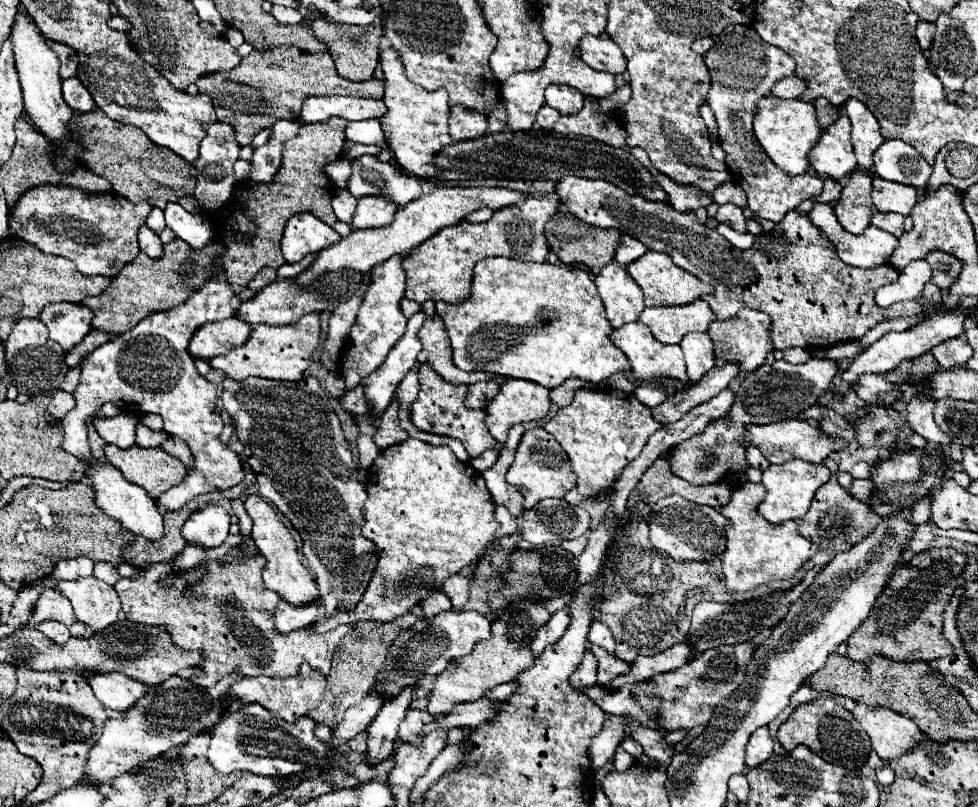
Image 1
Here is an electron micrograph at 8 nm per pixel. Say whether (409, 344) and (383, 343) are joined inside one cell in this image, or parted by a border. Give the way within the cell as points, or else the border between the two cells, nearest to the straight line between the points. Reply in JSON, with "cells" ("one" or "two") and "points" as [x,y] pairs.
{"cells":"two","points":[[360,385],[360,382],[366,376],[380,368],[388,357],[390,350],[400,341],[407,328],[407,319]]}

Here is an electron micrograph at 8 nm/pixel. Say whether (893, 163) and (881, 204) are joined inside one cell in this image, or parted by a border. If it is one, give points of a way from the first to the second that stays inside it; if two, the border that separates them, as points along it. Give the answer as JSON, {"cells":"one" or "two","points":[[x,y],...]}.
{"cells":"two","points":[[875,175],[878,175],[881,179],[890,182],[897,182],[901,185],[908,184],[909,187],[917,188],[921,193]]}

